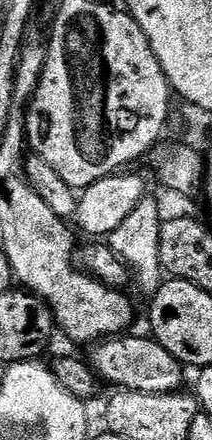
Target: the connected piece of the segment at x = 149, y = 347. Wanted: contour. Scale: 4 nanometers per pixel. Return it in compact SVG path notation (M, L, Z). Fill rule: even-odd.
M114 336L102 340L92 347L87 361L93 367L93 373L102 383L110 382L113 388L138 390L148 394L171 394L182 389L182 363L177 361L171 352L167 352L152 337L129 338Z

